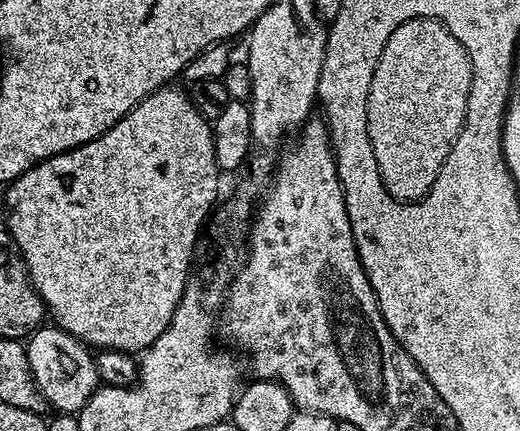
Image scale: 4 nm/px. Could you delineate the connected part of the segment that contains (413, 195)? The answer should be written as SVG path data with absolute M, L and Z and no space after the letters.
M414 18L398 25L378 57L368 94L368 136L378 161L378 173L384 187L396 199L414 203L424 198L434 185L454 141L460 136L470 101L472 58L468 50L438 19Z

